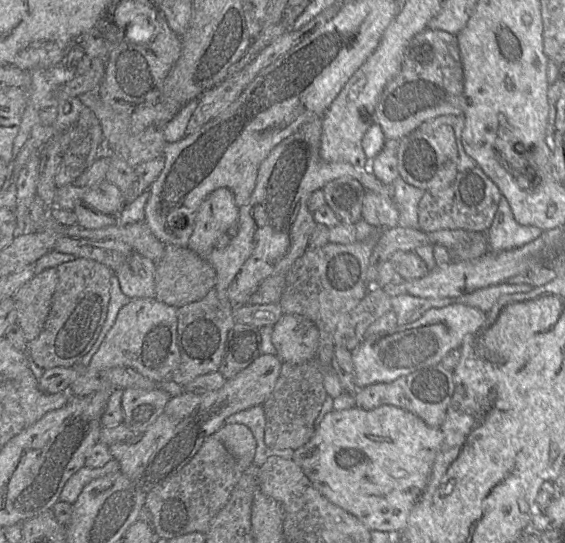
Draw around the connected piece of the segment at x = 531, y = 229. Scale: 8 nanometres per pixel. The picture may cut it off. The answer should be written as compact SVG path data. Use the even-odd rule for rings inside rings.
M502 195L493 222L486 231L489 251L500 252L522 247L542 234L535 226L519 224L513 216L508 200Z

